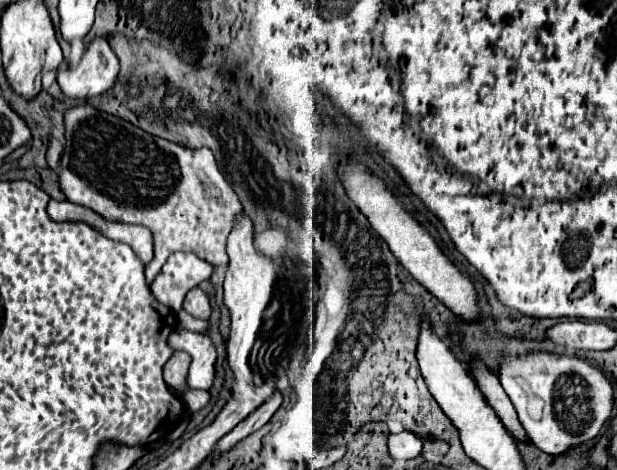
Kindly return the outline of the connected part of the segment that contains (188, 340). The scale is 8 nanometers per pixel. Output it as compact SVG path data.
M178 329L170 337L170 345L174 345L174 349L186 351L192 357L192 365L190 365L190 373L188 373L188 385L192 389L208 391L214 383L216 357L218 357L216 347L210 341L210 337Z

